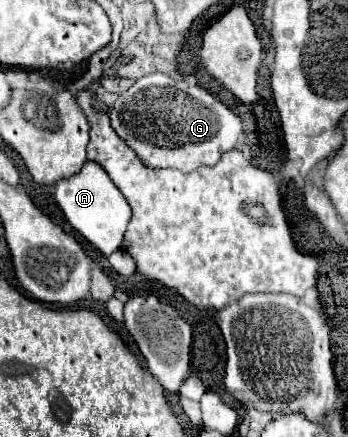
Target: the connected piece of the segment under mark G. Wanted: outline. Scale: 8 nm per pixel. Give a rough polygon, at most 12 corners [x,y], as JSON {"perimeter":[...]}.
{"perimeter":[[139,78],[109,112],[149,168],[193,172],[241,120],[201,86]]}

